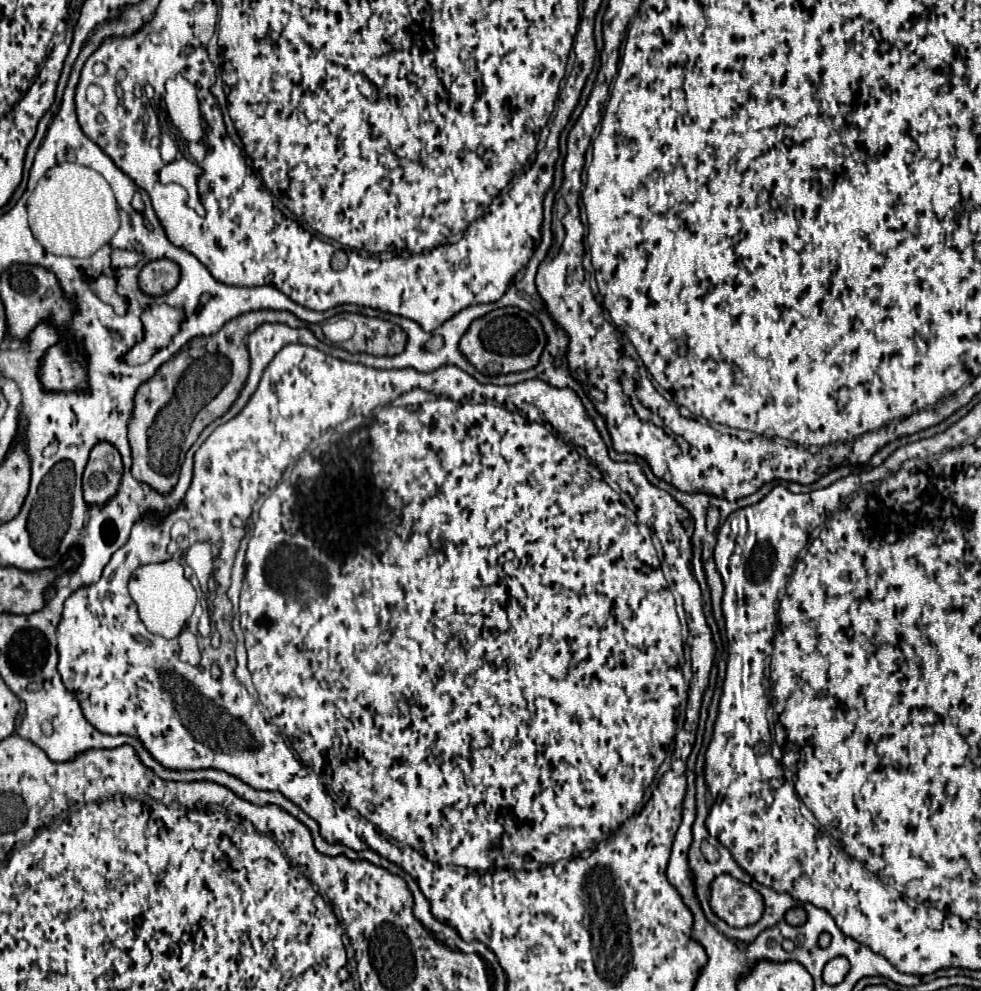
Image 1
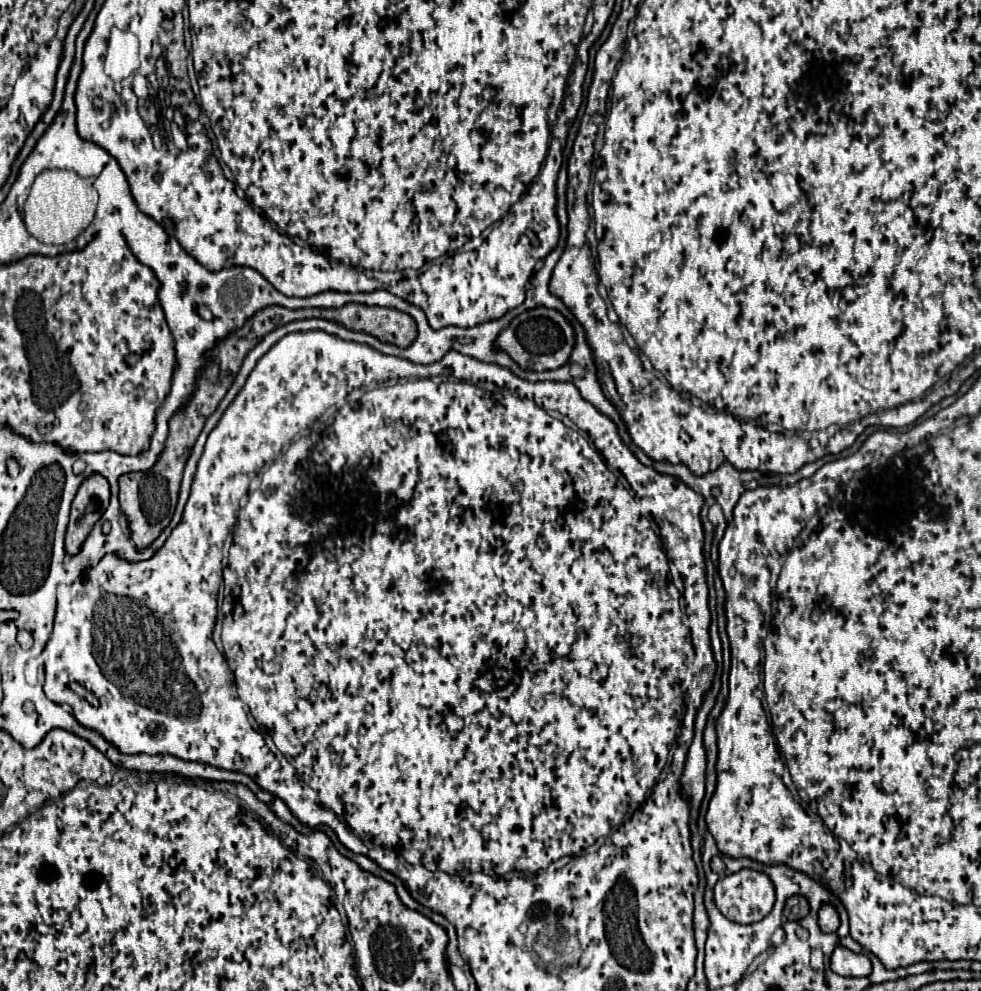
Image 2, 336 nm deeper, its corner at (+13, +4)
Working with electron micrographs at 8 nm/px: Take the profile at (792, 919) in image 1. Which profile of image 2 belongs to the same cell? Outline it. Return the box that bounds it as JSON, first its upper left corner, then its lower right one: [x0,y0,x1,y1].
[784,896,810,920]

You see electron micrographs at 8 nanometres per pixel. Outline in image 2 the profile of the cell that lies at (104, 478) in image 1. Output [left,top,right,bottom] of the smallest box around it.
[66,474,110,556]

